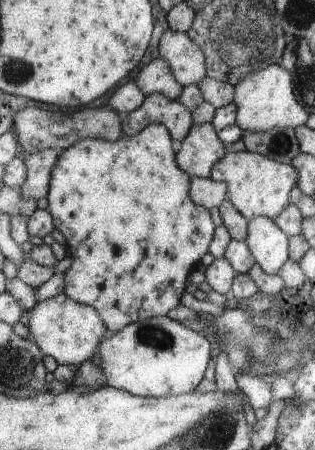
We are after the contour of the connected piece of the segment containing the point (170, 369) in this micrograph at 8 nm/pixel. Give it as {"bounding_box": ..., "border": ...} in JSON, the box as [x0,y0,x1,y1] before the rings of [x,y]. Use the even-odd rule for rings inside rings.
{"bounding_box":[100,316,211,398],"border":[[[157,316],[129,324],[100,346],[105,385],[137,397],[165,398],[193,393],[211,360],[209,340],[180,321]]]}

